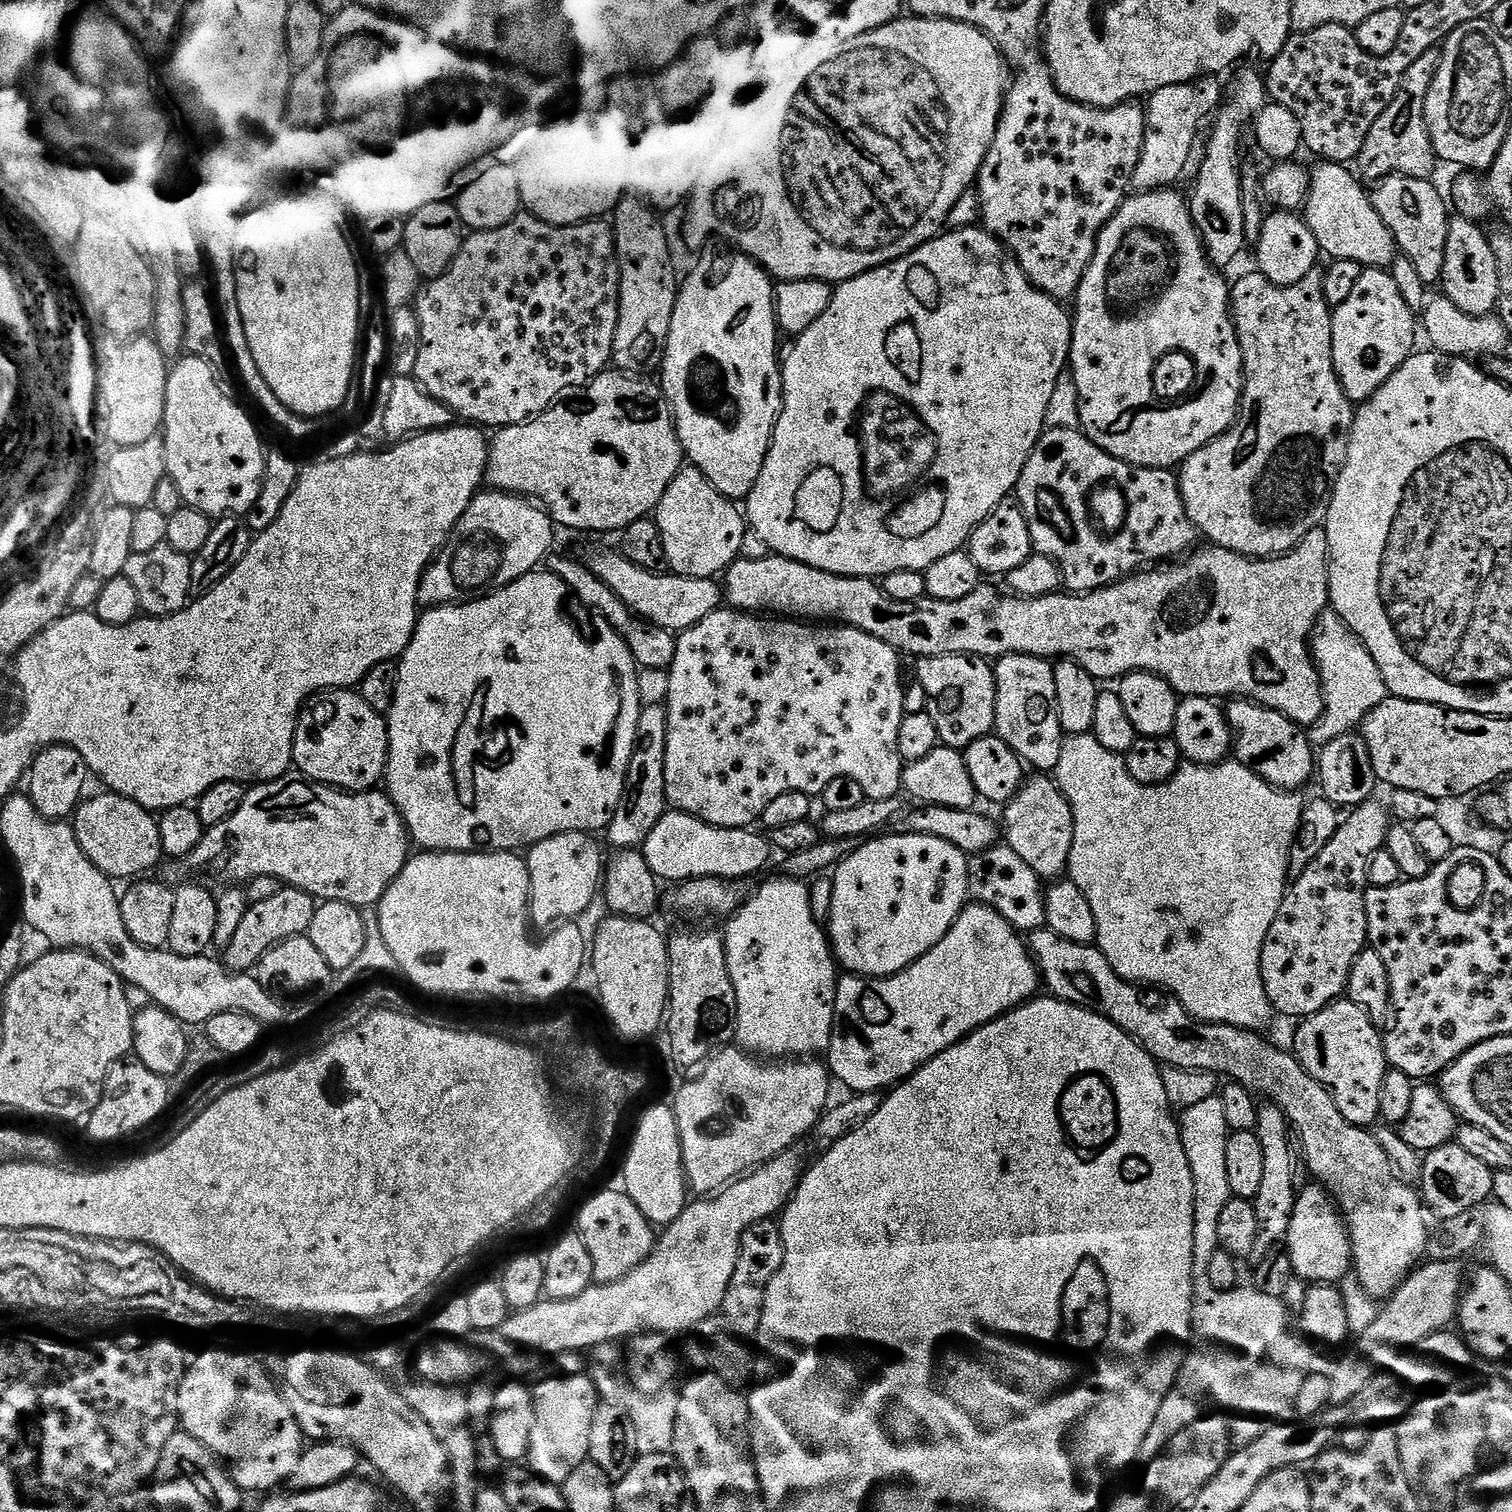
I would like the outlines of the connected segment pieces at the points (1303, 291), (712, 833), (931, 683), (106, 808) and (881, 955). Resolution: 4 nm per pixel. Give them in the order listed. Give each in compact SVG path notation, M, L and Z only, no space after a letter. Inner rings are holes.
M1251 270L1230 288L1230 311L1232 319L1236 321L1236 337L1240 339L1240 349L1244 352L1244 395L1240 397L1240 414L1235 424L1218 438L1214 438L1202 450L1190 454L1184 463L1179 465L1178 479L1182 502L1186 506L1186 514L1190 514L1190 522L1194 522L1197 533L1204 536L1205 541L1211 542L1217 548L1225 548L1249 558L1267 558L1283 556L1284 553L1295 548L1310 530L1321 527L1328 513L1332 501L1332 491L1340 477L1342 466L1346 462L1348 443L1352 437L1352 418L1354 415L1353 401L1344 393L1342 382L1334 370L1334 350L1332 349L1332 313L1333 309L1326 302L1323 290L1324 273L1317 270L1306 274L1302 282L1294 286L1280 288L1271 284L1258 270Z
M675 810L665 811L657 826L640 846L640 851L657 879L683 882L716 876L720 879L742 880L760 871L771 854L771 841L750 828L724 828L702 822L697 816ZM759 846L759 848L750 848Z
M929 656L927 658L920 658L915 661L916 676L920 679L920 688L924 691L924 696L928 699L926 704L926 711L930 714L930 718L934 718L934 726L938 726L938 734L940 735L940 744L950 747L959 748L961 750L968 748L970 742L974 742L978 738L989 735L996 726L996 674L993 665L989 663L985 657L982 656Z
M104 790L101 793L93 800L85 799L71 821L82 854L86 854L86 858L113 882L132 882L147 877L151 873L148 871L158 867L164 856L159 819L147 808L138 806L138 802L117 792Z
M917 832L882 835L886 834L857 843L831 873L832 897L828 900L826 935L837 965L845 973L857 976L893 976L909 968L922 954L942 942L970 900L969 857L958 846Z

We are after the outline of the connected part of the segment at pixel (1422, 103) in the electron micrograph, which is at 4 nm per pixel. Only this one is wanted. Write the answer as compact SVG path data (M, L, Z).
M1440 48L1426 50L1426 54L1422 54L1422 58L1418 58L1418 62L1410 66L1410 70L1406 70L1406 78L1402 78L1402 86L1398 86L1398 94L1394 94L1394 102L1390 102L1390 106L1382 110L1382 118L1378 118L1374 126L1370 126L1370 134L1366 134L1366 142L1358 157L1358 165L1360 164L1358 172L1365 181L1379 182L1394 175L1409 176L1419 180L1435 177L1438 161L1426 126L1426 94L1430 94L1430 82L1434 82L1434 74L1440 65L1440 53Z

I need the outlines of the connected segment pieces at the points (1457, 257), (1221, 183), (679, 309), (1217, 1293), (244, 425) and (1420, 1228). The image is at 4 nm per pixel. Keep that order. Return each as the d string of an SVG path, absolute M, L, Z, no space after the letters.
M1459 214L1448 222L1446 238L1446 262L1442 266L1442 294L1458 310L1466 310L1471 316L1488 316L1496 312L1498 302L1498 262L1488 241L1488 232L1477 221Z
M1241 67L1239 71L1240 73L1237 74L1236 77L1232 80L1232 85L1227 85L1226 91L1223 93L1222 96L1222 103L1215 113L1214 119L1211 121L1212 124L1212 133L1209 134L1208 140L1206 139L1206 147L1204 150L1204 157L1202 158L1202 162L1200 163L1198 171L1195 173L1196 176L1196 185L1192 188L1192 196L1190 192L1190 199L1188 200L1188 208L1192 212L1192 220L1196 224L1196 228L1200 231L1200 236L1204 240L1204 251L1208 254L1208 260L1212 263L1213 268L1217 270L1224 270L1224 267L1227 264L1232 264L1236 260L1236 255L1239 254L1243 248L1246 248L1246 241L1244 239L1244 228L1243 228L1243 210L1242 210L1242 178L1241 178L1241 169L1242 169L1242 162L1240 162L1240 143L1244 140L1244 132L1246 136L1246 129L1249 125L1252 124L1254 117L1257 112L1261 112L1264 108L1266 101L1269 99L1268 89L1266 87L1266 80L1263 75L1260 76L1258 73L1255 72L1252 68L1244 68Z
M716 248L713 252L705 251L700 261L692 268L688 277L683 277L676 293L674 318L670 322L668 345L664 351L664 362L658 369L658 380L664 389L664 396L672 408L672 416L676 420L676 433L684 447L687 463L696 468L716 487L727 500L733 502L747 501L750 490L754 490L754 482L758 482L758 474L762 474L762 462L772 445L772 432L776 429L776 420L784 408L784 377L782 364L776 360L776 336L778 325L776 323L776 289L773 277L769 276L752 257L739 250L727 252L724 248Z
M1219 1095L1202 1098L1202 1102L1194 1102L1194 1106L1183 1109L1179 1113L1178 1123L1182 1150L1186 1150L1186 1162L1190 1162L1190 1174L1194 1174L1194 1291L1192 1294L1192 1338L1190 1347L1180 1367L1178 1378L1166 1394L1166 1402L1158 1406L1158 1415L1150 1425L1146 1438L1142 1441L1142 1450L1138 1450L1136 1464L1147 1466L1154 1458L1158 1458L1164 1448L1178 1434L1178 1430L1186 1430L1190 1422L1198 1422L1213 1410L1224 1414L1243 1414L1257 1418L1280 1418L1283 1412L1293 1411L1298 1390L1302 1382L1314 1370L1312 1364L1313 1345L1288 1321L1288 1308L1279 1296L1271 1296L1254 1286L1237 1286L1230 1290L1218 1290L1210 1286L1210 1278L1206 1278L1206 1266L1216 1249L1218 1242L1218 1214L1222 1214L1222 1206L1233 1199L1230 1181L1226 1174L1226 1142L1230 1130L1226 1126L1226 1113Z
M191 354L171 365L162 425L166 476L178 486L187 507L213 518L240 518L258 502L266 447L251 418L220 389L212 372L213 365Z
M1046 926L1031 933L1030 952L1038 965L1038 971L1042 977L1043 983L1046 985L1046 988L1048 984L1049 990L1052 991L1049 993L1051 993L1055 999L1064 1000L1068 1004L1078 1004L1085 1008L1090 1008L1093 1012L1100 1013L1100 1015L1108 1020L1113 1020L1123 1032L1129 1032L1130 1035L1132 1035L1133 1038L1135 1038L1135 1040L1140 1043L1140 1045L1161 1065L1170 1068L1189 1068L1190 1070L1198 1070L1199 1072L1215 1072L1217 1074L1223 1074L1223 1072L1225 1072L1225 1074L1228 1075L1227 1079L1229 1081L1246 1086L1247 1088L1252 1089L1253 1093L1259 1094L1261 1097L1264 1095L1264 1098L1269 1098L1273 1103L1279 1105L1285 1116L1288 1117L1289 1125L1291 1125L1295 1131L1296 1128L1300 1131L1300 1140L1304 1143L1304 1160L1308 1163L1309 1170L1317 1176L1313 1177L1318 1181L1320 1187L1327 1188L1329 1196L1335 1200L1337 1208L1339 1208L1341 1213L1346 1217L1348 1237L1352 1240L1352 1267L1354 1269L1354 1275L1356 1280L1359 1281L1360 1285L1362 1285L1370 1295L1377 1298L1387 1298L1391 1296L1392 1293L1395 1292L1397 1286L1399 1286L1400 1283L1412 1273L1412 1269L1417 1267L1417 1265L1425 1259L1428 1250L1430 1220L1427 1220L1427 1218L1424 1217L1424 1212L1426 1213L1426 1205L1422 1199L1421 1193L1417 1191L1413 1185L1412 1189L1406 1181L1399 1180L1399 1178L1404 1178L1401 1178L1398 1175L1396 1165L1392 1163L1392 1160L1386 1154L1386 1150L1382 1150L1382 1146L1376 1141L1375 1135L1373 1135L1367 1127L1351 1124L1350 1122L1346 1122L1346 1118L1342 1118L1342 1110L1338 1110L1338 1106L1334 1102L1332 1093L1329 1092L1328 1089L1322 1087L1321 1084L1319 1084L1319 1082L1317 1082L1317 1080L1315 1080L1315 1078L1313 1078L1313 1076L1300 1065L1300 1061L1296 1059L1291 1051L1283 1052L1282 1049L1275 1048L1270 1041L1263 1040L1263 1038L1260 1037L1261 1033L1259 1031L1251 1028L1239 1028L1238 1026L1230 1026L1229 1024L1206 1024L1204 1021L1196 1019L1195 1016L1192 1016L1182 1007L1182 1005L1180 1005L1180 1001L1177 1000L1175 996L1169 994L1167 991L1149 990L1147 987L1141 986L1133 981L1124 980L1114 970L1114 966L1110 966L1110 962L1104 955L1102 955L1099 948L1090 944L1070 942L1066 938L1054 934Z

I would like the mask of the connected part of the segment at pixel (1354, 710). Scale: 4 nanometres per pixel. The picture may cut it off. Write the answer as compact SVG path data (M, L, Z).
M1325 610L1322 613L1312 632L1310 647L1324 690L1324 712L1318 722L1311 725L1310 739L1313 745L1323 746L1361 725L1370 710L1389 699L1390 693L1366 646L1335 612Z

